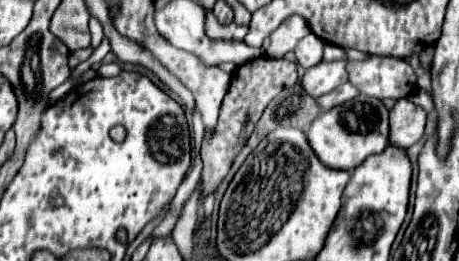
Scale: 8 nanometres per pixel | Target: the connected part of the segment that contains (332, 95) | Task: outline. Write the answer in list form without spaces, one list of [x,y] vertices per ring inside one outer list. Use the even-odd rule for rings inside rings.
[[[346,82],[346,84],[338,86],[336,90],[332,90],[332,92],[324,94],[324,96],[320,96],[320,98],[318,98],[318,104],[320,104],[324,110],[328,110],[328,108],[340,106],[340,104],[344,104],[344,102],[356,98],[358,94],[360,94],[360,92],[358,92],[350,82]]]

